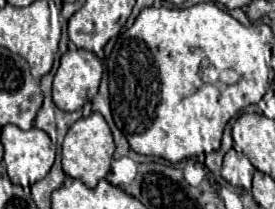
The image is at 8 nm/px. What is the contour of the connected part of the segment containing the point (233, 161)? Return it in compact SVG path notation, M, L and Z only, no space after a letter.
M230 150L226 156L224 156L224 164L222 164L222 178L232 184L232 186L238 186L238 188L244 188L244 190L250 190L250 184L252 184L252 174L256 172L256 168L250 164L250 160L236 152L236 150Z

